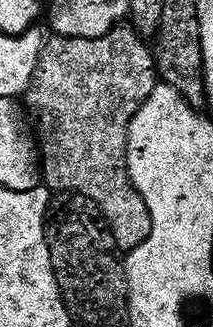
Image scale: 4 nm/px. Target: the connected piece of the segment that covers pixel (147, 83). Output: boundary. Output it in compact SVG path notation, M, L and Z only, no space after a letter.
M121 24L113 28L106 36L98 36L97 38L49 37L44 43L44 51L41 52L38 64L35 70L32 71L32 80L29 82L27 91L22 98L40 151L43 185L47 186L49 191L52 192L71 192L89 198L99 208L104 219L108 221L108 231L114 236L117 247L124 252L138 248L138 244L146 241L152 231L152 217L146 208L146 200L142 200L142 196L136 191L128 175L128 129L134 120L134 116L142 108L142 104L146 104L146 100L150 100L157 84L156 56L153 47L141 38L131 25Z

